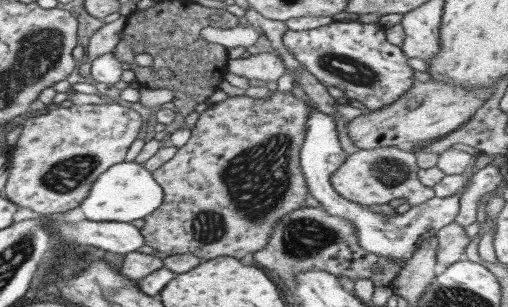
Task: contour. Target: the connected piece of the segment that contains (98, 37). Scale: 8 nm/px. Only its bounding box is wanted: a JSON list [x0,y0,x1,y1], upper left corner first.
[79,16,130,75]

